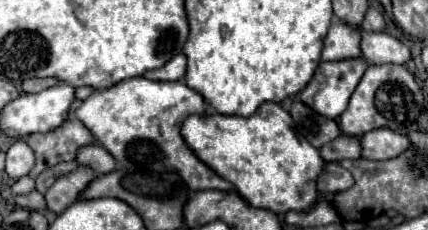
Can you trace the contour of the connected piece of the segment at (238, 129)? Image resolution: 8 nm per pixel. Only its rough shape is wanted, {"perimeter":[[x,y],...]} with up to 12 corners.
{"perimeter":[[191,115],[185,143],[247,203],[309,211],[325,161],[291,115]]}

